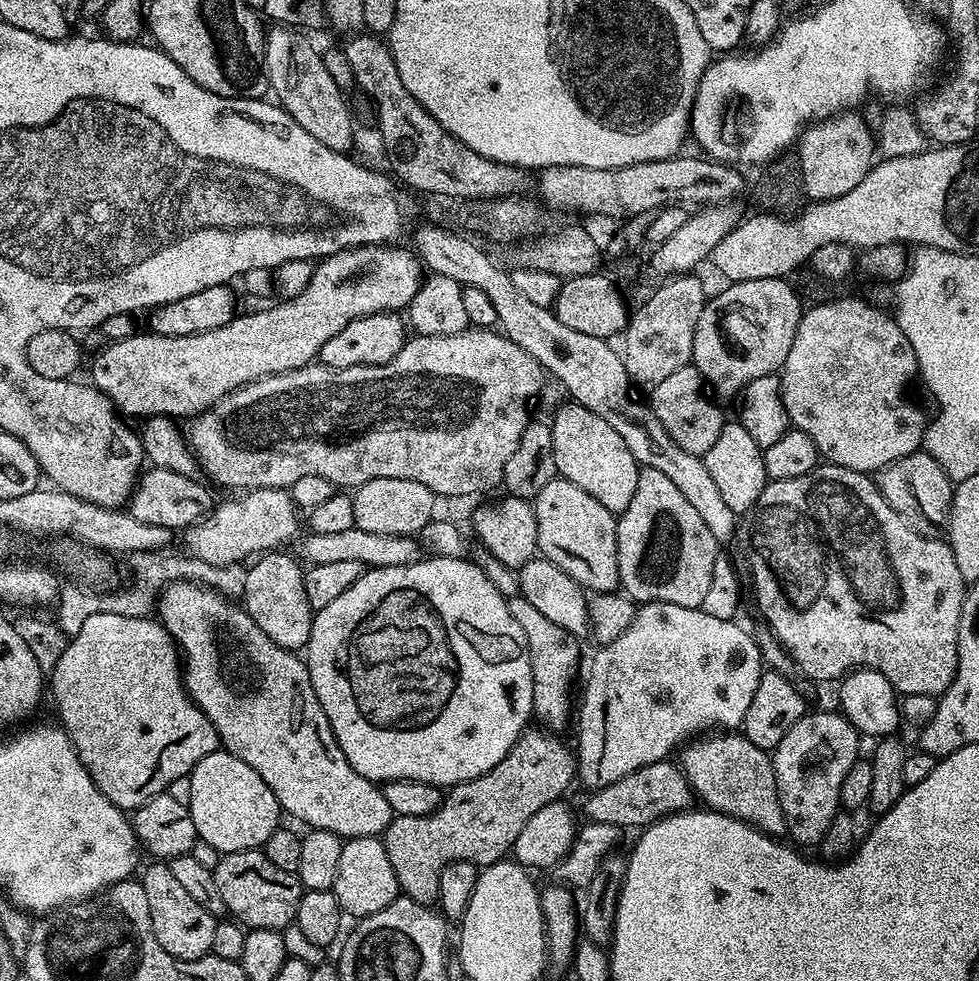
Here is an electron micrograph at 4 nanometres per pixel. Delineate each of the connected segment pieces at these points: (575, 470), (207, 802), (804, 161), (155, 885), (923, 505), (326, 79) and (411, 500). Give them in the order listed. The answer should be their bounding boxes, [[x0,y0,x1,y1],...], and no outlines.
[[550,402,641,514],[186,750,282,854],[798,110,874,201],[139,862,218,960],[874,450,954,525],[264,26,352,153],[352,478,437,537]]

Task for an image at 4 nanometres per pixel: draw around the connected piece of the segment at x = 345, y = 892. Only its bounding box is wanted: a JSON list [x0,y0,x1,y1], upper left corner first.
[330,836,401,918]

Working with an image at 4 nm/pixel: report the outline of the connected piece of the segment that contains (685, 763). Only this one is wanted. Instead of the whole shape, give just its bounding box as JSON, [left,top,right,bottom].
[678,730,787,838]

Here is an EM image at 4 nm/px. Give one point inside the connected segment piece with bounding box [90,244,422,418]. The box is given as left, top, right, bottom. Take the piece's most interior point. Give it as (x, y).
(151, 375)

